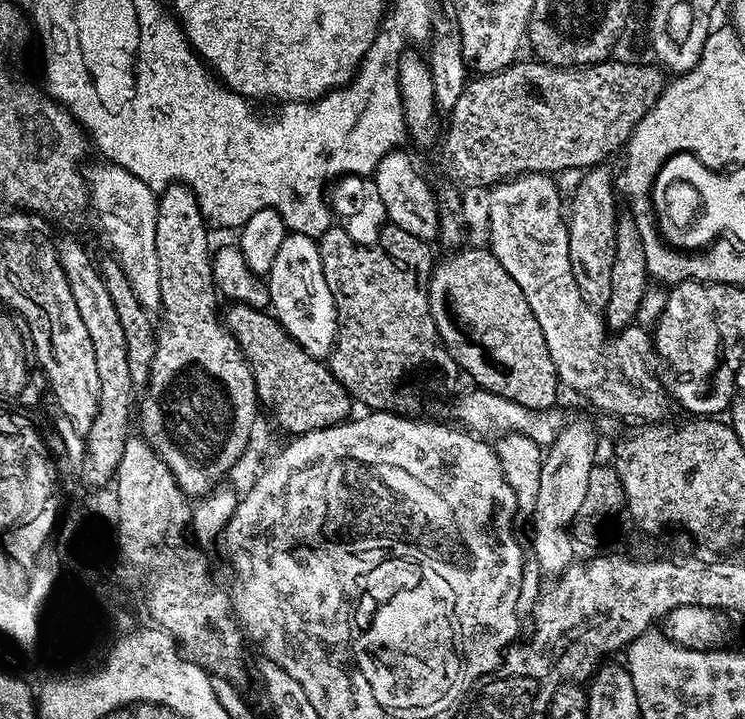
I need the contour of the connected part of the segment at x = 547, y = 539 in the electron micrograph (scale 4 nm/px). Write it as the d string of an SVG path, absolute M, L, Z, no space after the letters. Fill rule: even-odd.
M570 419L563 425L561 431L554 438L551 445L543 453L541 462L541 478L539 479L538 499L535 501L535 507L530 517L532 523L532 544L530 550L534 558L538 560L538 566L544 574L559 574L570 567L577 559L577 545L572 539L570 531L573 518L582 510L582 501L586 498L586 485L590 479L590 470L597 467L596 460L596 436L598 432L595 427L592 428L584 420Z

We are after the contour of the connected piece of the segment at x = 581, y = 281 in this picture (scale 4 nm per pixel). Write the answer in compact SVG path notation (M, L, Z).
M597 166L595 168L587 169L587 171L581 175L584 177L581 178L580 185L577 186L576 193L574 193L572 196L572 204L570 200L570 207L566 212L566 223L568 225L568 245L570 246L570 262L572 263L572 269L574 270L574 282L578 282L578 290L582 290L585 300L587 300L589 305L592 306L604 306L610 298L610 272L612 265L614 265L616 221L618 219L618 213L616 213L617 197L614 195L613 173L608 173L606 169L607 167Z

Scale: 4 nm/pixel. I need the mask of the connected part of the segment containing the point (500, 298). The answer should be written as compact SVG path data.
M461 247L453 251L444 261L437 263L432 269L428 281L428 297L434 322L438 326L438 334L452 355L461 373L465 372L473 380L477 389L484 389L509 399L531 410L542 410L553 407L557 403L556 388L558 381L554 362L550 362L550 350L546 350L546 338L542 338L542 330L538 326L538 318L534 318L534 310L530 310L530 302L526 302L526 294L518 287L518 282L506 274L502 262L487 247Z

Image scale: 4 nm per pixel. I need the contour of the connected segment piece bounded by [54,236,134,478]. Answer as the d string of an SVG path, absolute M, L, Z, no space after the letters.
M72 236L55 237L54 247L58 262L66 274L66 282L70 282L70 294L74 294L74 302L78 302L78 314L86 330L90 330L98 382L102 385L98 414L94 414L94 422L86 433L86 444L97 449L105 476L112 478L115 477L118 464L122 462L122 452L130 435L128 419L134 416L134 385L130 378L130 366L126 363L126 334L122 334L118 310L114 310L114 302L106 291L106 282L102 282L97 261L92 261L91 254Z

